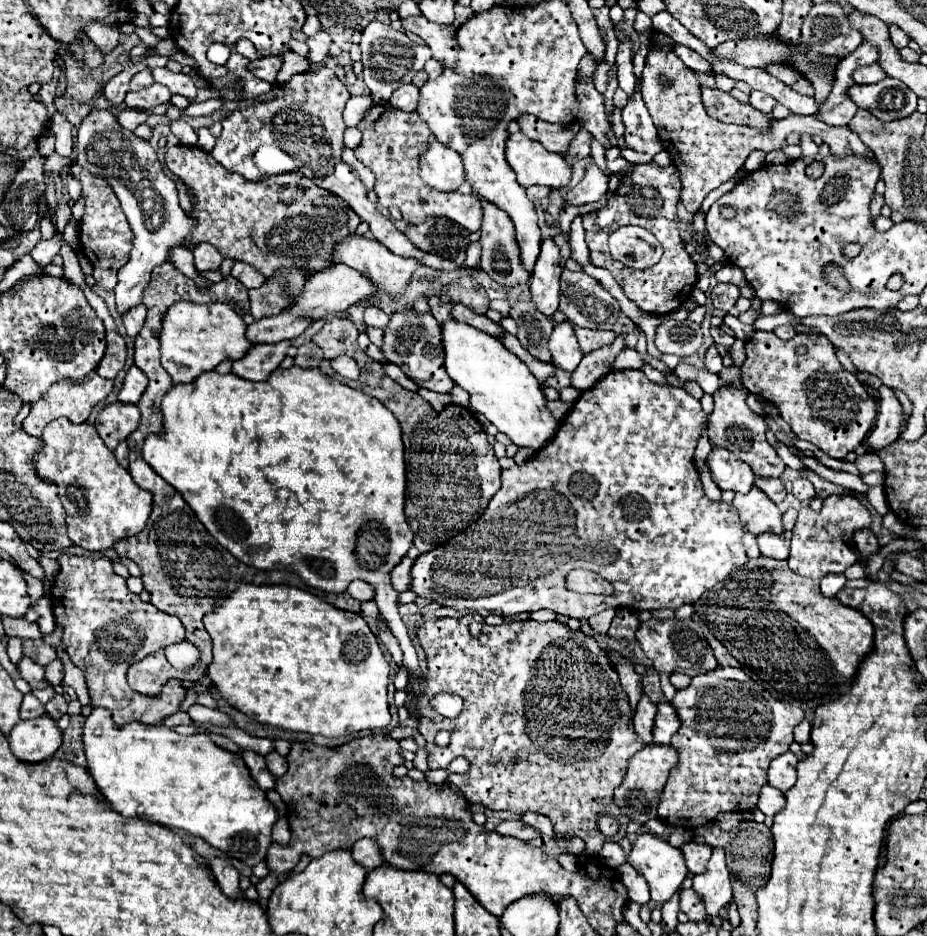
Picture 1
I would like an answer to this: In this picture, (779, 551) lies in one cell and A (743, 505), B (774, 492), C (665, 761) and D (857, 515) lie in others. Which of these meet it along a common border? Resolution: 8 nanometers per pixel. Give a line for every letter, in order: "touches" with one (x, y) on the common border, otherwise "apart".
A: touches (772, 532)
B: apart
C: apart
D: touches (789, 545)

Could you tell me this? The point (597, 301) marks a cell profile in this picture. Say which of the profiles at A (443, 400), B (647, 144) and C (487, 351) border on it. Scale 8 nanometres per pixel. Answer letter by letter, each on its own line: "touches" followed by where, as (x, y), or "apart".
A: apart
B: apart
C: apart

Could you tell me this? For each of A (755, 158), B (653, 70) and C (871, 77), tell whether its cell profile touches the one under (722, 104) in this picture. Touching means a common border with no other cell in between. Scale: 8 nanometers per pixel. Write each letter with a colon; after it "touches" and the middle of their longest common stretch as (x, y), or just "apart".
A: apart
B: touches (729, 122)
C: apart

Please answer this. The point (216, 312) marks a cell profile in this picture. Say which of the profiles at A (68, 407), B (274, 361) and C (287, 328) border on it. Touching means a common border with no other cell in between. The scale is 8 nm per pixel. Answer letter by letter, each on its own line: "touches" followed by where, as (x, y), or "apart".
A: apart
B: touches (243, 354)
C: touches (246, 335)

